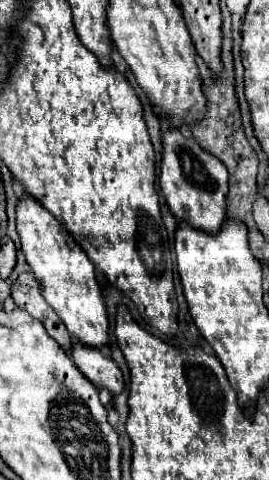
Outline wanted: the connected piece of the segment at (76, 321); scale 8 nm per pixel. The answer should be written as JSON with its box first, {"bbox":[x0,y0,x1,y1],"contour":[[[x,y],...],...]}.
{"bbox":[16,197,110,349],"contour":[[[32,197],[18,203],[16,223],[22,239],[22,251],[26,255],[32,273],[40,283],[40,291],[46,303],[56,311],[56,315],[62,319],[62,323],[68,327],[68,331],[78,343],[96,349],[106,347],[110,343],[108,341],[110,323],[108,323],[106,303],[100,285],[96,281],[94,265],[84,253],[84,249],[80,249],[80,245],[72,241],[72,237],[52,217],[52,213],[42,209],[42,205],[38,205],[36,199]]]}

